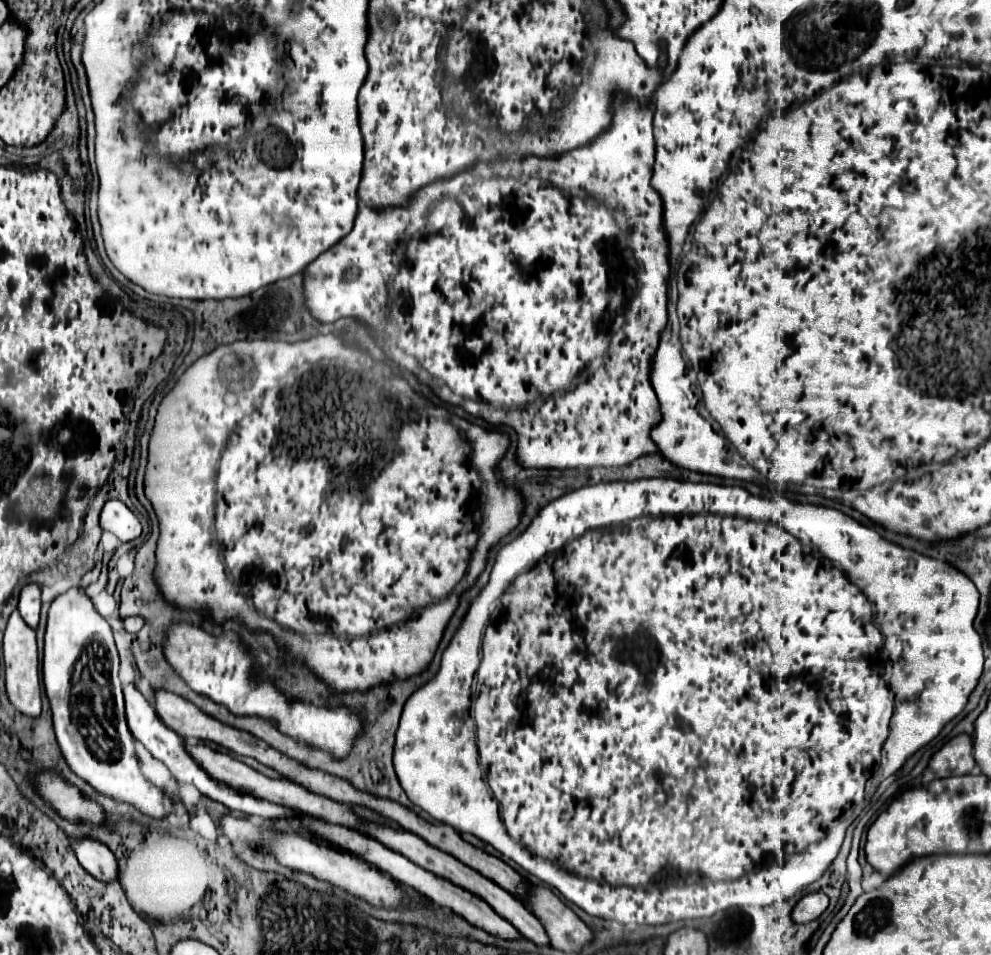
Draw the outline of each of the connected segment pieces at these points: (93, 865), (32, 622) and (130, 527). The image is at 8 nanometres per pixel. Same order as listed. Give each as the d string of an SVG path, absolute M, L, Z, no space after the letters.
M68 836L68 842L78 858L78 862L98 880L110 882L116 880L116 858L114 854L108 850L108 846L104 846L102 842L82 836L82 838L72 838Z
M28 584L20 592L20 604L18 612L22 620L36 630L38 626L38 616L40 616L40 586L38 584Z
M108 500L100 514L104 532L112 532L118 540L130 542L142 534L142 524L122 500Z

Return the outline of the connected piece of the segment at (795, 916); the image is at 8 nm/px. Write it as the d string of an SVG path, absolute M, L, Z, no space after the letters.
M814 892L814 894L806 894L804 898L800 898L800 902L794 906L792 910L792 920L796 924L806 924L816 920L824 910L828 908L828 896L822 892Z

